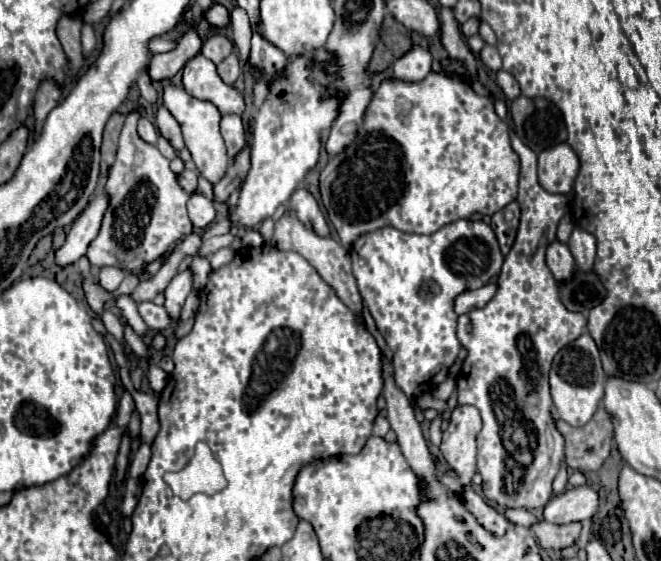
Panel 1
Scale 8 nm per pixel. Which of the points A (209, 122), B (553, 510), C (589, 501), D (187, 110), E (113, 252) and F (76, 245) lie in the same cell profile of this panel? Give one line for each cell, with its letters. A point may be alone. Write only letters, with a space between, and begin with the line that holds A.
A D
B C
E
F

